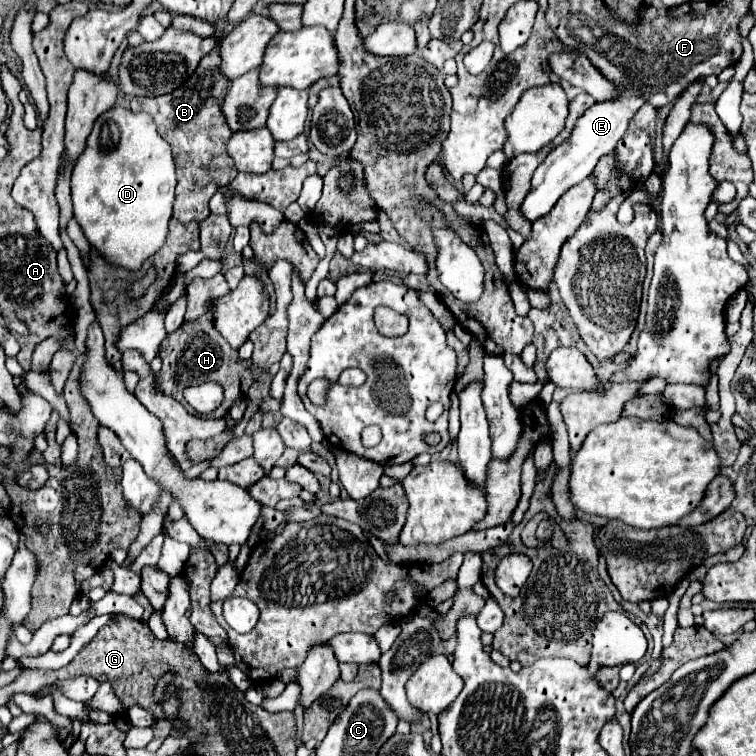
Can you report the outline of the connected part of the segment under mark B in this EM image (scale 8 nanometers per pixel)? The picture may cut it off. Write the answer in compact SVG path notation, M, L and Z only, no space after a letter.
M216 46L208 56L202 58L188 82L176 88L172 94L156 98L132 98L132 112L148 112L158 126L158 134L172 146L178 172L174 218L182 224L202 222L208 218L210 198L222 184L228 184L238 174L232 158L226 152L226 140L232 136L232 132L220 112L220 104L230 84L218 70L218 58Z

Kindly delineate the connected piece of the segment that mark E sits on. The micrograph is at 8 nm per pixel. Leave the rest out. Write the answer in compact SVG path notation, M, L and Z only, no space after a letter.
M616 86L616 92L618 92L618 98L590 106L578 118L578 122L572 130L572 136L568 140L564 140L560 146L556 146L546 156L546 160L538 166L538 170L534 172L534 178L532 178L532 188L530 188L530 192L528 192L528 196L524 198L524 204L522 204L522 212L528 220L534 222L536 218L550 212L550 208L554 208L554 202L566 190L570 190L572 186L576 186L578 182L588 178L592 174L596 162L604 154L610 154L616 148L618 140L626 134L630 120L640 110L644 100L634 96L632 92L626 92L626 88L622 88L622 86Z

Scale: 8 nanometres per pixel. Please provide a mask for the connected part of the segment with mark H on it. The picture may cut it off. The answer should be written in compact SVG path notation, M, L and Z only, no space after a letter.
M212 312L204 314L194 324L184 324L176 332L168 334L160 344L158 356L162 360L162 370L156 376L156 388L174 396L184 406L188 406L188 404L184 402L182 390L188 386L196 386L196 384L204 384L204 382L218 382L224 388L224 402L222 402L222 406L218 406L212 412L212 418L222 418L226 414L226 410L234 404L234 400L246 398L248 388L252 386L250 360L238 362L238 350L230 348L230 344L226 340L222 340L222 336L214 330Z

